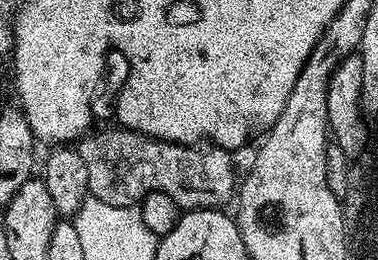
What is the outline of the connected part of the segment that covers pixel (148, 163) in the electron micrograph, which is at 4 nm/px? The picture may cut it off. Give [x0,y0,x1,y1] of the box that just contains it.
[76,125,239,211]

